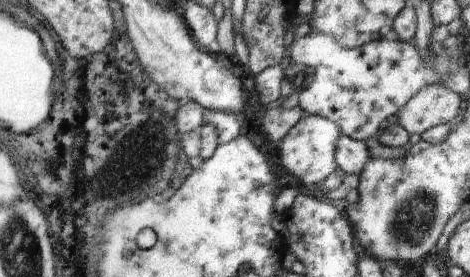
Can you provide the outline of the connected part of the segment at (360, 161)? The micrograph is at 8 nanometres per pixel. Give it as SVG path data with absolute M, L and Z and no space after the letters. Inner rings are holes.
M341 135L335 151L337 168L346 175L359 175L363 167L370 161L371 156L365 141L353 140L347 135Z

